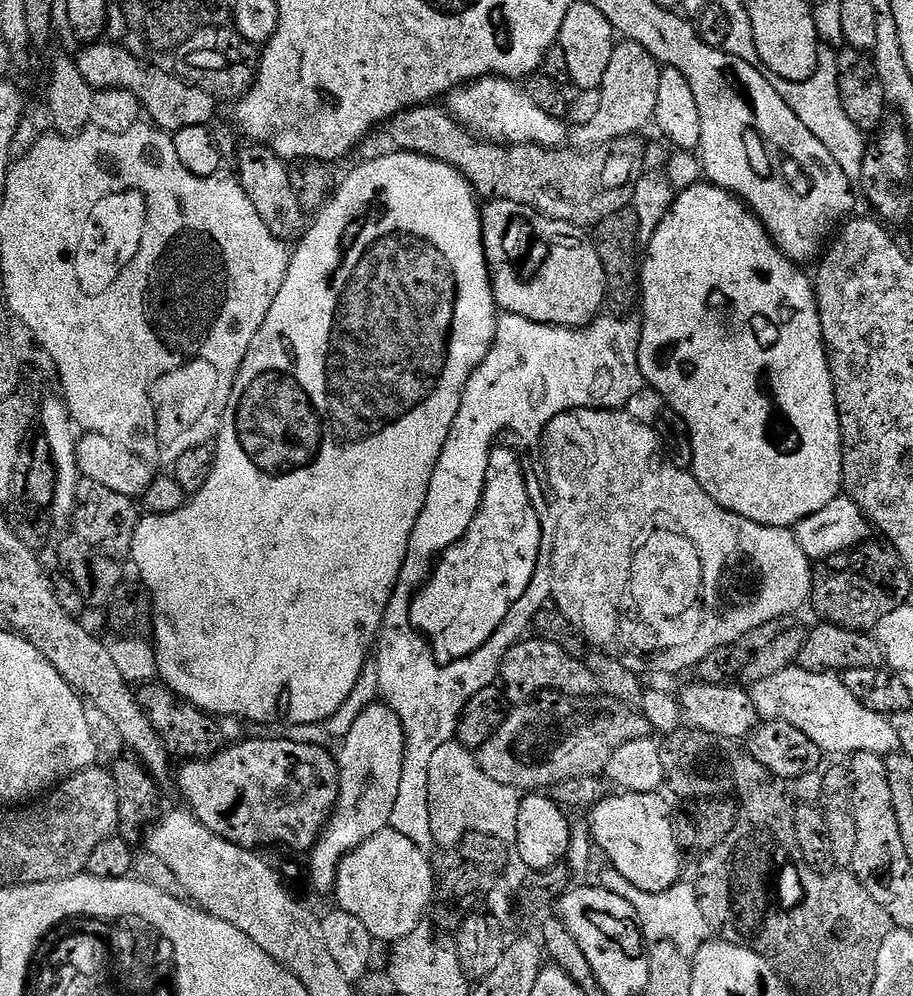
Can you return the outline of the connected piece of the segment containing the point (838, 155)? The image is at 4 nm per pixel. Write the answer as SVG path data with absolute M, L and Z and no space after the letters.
M816 78L804 81L781 81L778 86L780 96L794 110L802 124L830 150L848 180L861 181L866 146L862 141L860 127L846 114L844 107L836 104L837 95L833 91L827 92L818 81L819 79Z

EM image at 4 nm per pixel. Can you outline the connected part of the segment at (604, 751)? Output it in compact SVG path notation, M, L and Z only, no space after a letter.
M560 694L513 707L506 722L478 749L475 758L485 774L502 786L548 790L564 780L603 773L618 746L645 739L652 731L643 714L619 700Z

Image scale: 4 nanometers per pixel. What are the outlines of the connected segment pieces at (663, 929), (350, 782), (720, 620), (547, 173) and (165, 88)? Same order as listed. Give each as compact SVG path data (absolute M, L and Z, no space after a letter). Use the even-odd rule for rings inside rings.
M611 866L604 867L600 874L599 885L606 891L626 899L637 912L638 922L645 941L660 943L670 941L689 956L695 955L701 945L707 943L712 931L706 918L703 917L701 904L698 902L696 887L686 880L677 881L659 894L644 896L632 883L627 883L622 874Z
M383 702L375 703L362 709L353 718L344 736L344 749L338 752L340 797L324 831L307 857L308 876L316 892L326 888L331 893L335 889L336 875L344 857L374 834L385 831L391 822L402 779L404 727L392 708Z
M571 408L569 412L558 414L556 418L550 421L549 424L544 426L542 429L542 435L544 435L544 468L548 471L548 484L552 487L553 498L556 499L556 504L554 503L554 511L556 514L556 537L554 538L554 550L552 551L552 600L554 601L555 607L558 609L561 616L564 616L565 619L572 624L575 631L579 633L585 641L588 639L589 642L593 644L593 649L599 650L601 653L620 660L625 667L637 674L645 674L644 672L684 672L687 668L688 671L695 669L696 665L702 662L702 658L706 658L710 654L714 654L714 650L718 650L722 646L726 646L726 642L728 640L736 639L736 637L740 636L740 633L754 630L757 625L762 625L762 622L770 620L774 616L780 616L780 613L792 611L793 608L796 608L796 605L799 605L801 601L804 600L804 597L812 600L814 596L814 570L812 572L814 564L813 561L809 560L807 554L805 554L802 550L802 546L797 542L795 531L793 531L792 528L771 528L765 524L750 522L746 518L742 518L738 514L734 514L730 510L726 510L722 506L718 506L718 502L714 502L714 498L710 498L710 494L706 494L706 490L702 490L702 486L698 481L696 481L696 478L692 475L691 471L684 469L683 472L678 465L671 464L671 462L664 457L664 444L660 441L660 436L656 433L656 431L657 429L653 426L643 425L642 422L635 421L634 418L628 416L627 411L605 410L603 408ZM664 520L680 520L680 522L684 524L686 532L694 538L694 552L698 554L696 558L698 558L698 566L700 566L700 586L698 586L698 594L696 594L694 602L688 606L690 610L686 608L686 612L684 612L684 610L682 610L682 612L654 612L654 608L650 610L650 608L646 608L646 606L642 606L642 604L638 602L638 598L636 598L636 590L634 590L634 574L636 574L636 576L644 576L644 574L642 574L642 570L644 570L644 568L650 568L650 566L636 566L636 562L638 562L636 548L638 548L638 544L644 544L644 546L642 546L642 550L640 550L640 556L644 556L644 560L646 560L648 564L650 564L650 560L652 560L652 558L656 560L656 558L660 556L660 554L658 554L658 546L662 546L662 540L664 540Z
M421 106L407 108L405 112L399 112L391 120L379 125L367 141L366 149L369 157L384 156L387 152L412 152L415 156L425 156L449 164L465 176L477 197L525 204L527 208L543 212L551 220L561 220L588 230L633 203L635 187L646 171L646 164L624 168L624 160L646 160L646 150L640 139L639 135L623 136L614 142L598 144L587 150L540 148L537 144L494 144L472 135L453 118L447 107Z
M93 48L91 52L83 55L83 60L78 61L77 66L86 78L86 82L92 89L125 88L132 91L140 100L141 105L152 117L151 123L157 128L163 128L169 134L175 134L178 130L198 126L208 126L212 120L213 96L194 88L178 77L178 75L161 75L158 72L148 71L140 64L136 64L131 56L113 48Z

